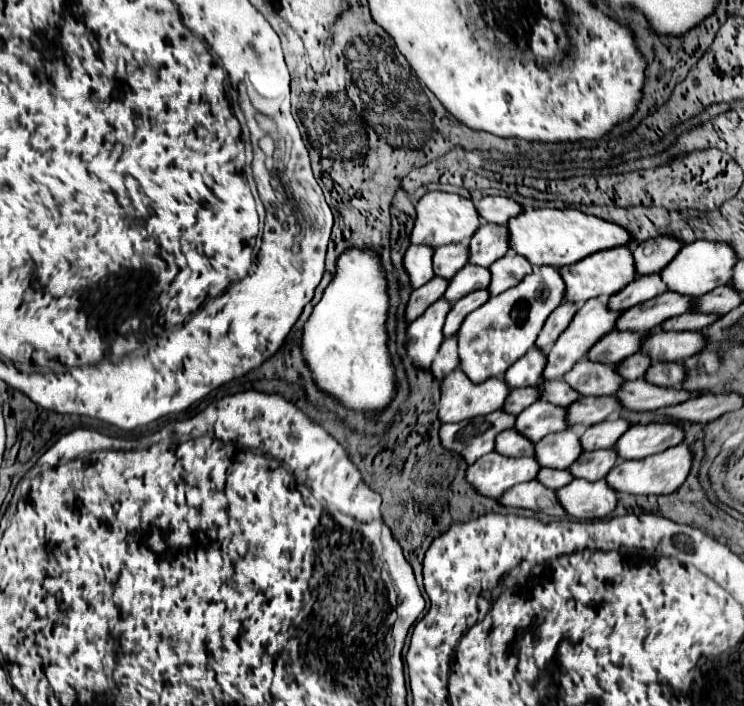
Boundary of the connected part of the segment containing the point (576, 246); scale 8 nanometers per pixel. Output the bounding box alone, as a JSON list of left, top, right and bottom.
[508,208,630,266]

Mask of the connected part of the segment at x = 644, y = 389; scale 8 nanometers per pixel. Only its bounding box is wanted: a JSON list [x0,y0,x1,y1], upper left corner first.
[616,378,700,412]

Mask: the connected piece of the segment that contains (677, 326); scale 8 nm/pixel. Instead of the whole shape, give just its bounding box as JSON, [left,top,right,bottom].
[660,314,718,330]

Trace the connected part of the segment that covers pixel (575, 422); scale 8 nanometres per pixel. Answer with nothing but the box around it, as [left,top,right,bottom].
[566,396,620,428]

